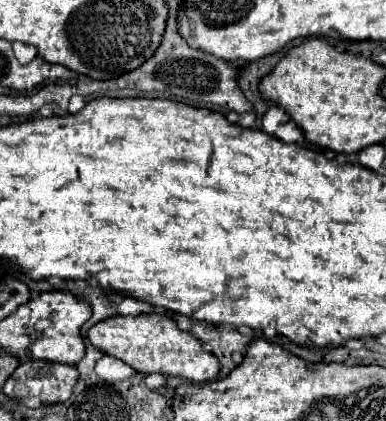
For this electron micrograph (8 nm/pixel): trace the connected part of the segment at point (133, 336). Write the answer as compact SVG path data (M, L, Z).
M139 314L139 316L113 316L107 318L95 326L89 328L89 340L95 348L99 348L101 352L115 356L119 360L123 360L125 364L129 364L133 370L141 372L141 374L165 374L165 376L179 376L191 382L209 382L215 380L219 374L219 360L215 356L211 356L211 352L203 350L203 344L189 332L181 332L177 322L169 316L161 316L161 314Z

